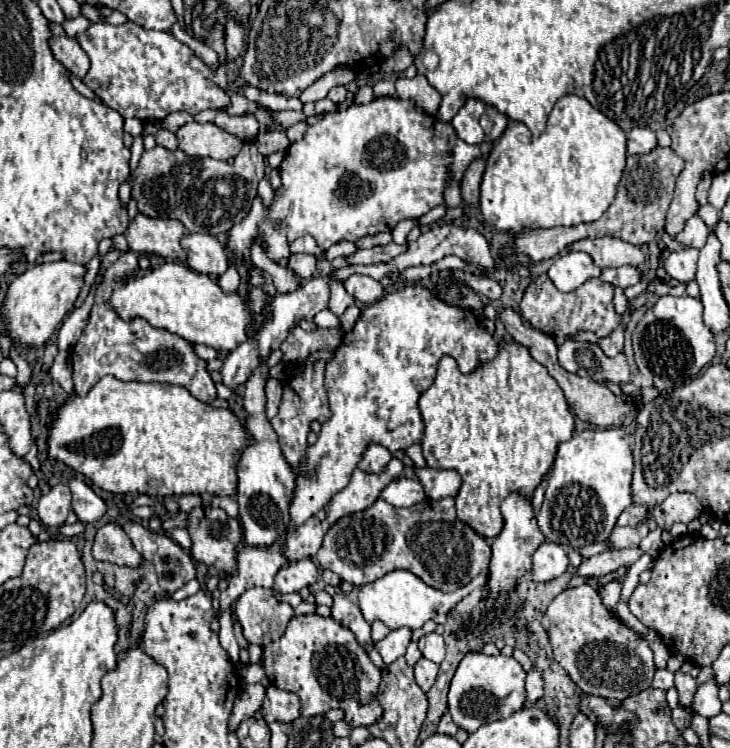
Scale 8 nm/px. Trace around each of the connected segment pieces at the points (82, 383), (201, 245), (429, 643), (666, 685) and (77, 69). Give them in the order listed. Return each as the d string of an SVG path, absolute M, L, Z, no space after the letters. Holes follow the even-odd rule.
M127 250L115 264L111 264L105 270L105 280L97 288L95 304L93 304L89 322L85 326L85 332L81 334L79 342L73 346L73 352L71 352L75 392L87 394L89 388L101 380L101 376L111 374L117 380L125 380L125 382L135 380L135 382L177 384L177 386L187 388L197 400L213 402L217 398L217 392L215 392L215 384L209 372L205 370L205 360L195 356L193 346L187 340L179 338L177 334L157 330L149 326L147 320L141 320L141 318L135 318L127 324L107 304L111 290L121 284L119 276L131 272L133 268L137 268L137 256L131 250ZM101 348L105 348L105 352L95 352Z
M189 234L181 240L181 246L187 252L187 264L195 272L201 270L207 276L221 276L229 268L227 252L215 236Z
M431 632L431 634L423 636L419 640L419 650L421 650L421 654L427 660L431 660L435 664L441 664L441 660L445 658L445 642L443 642L443 636L437 634L437 632Z
M659 668L655 672L655 678L653 678L653 688L661 688L661 690L669 690L673 686L673 674L667 670L667 668Z
M51 36L49 38L51 52L57 62L61 62L67 70L71 70L77 78L83 78L85 72L89 70L89 58L81 50L75 38L69 36Z

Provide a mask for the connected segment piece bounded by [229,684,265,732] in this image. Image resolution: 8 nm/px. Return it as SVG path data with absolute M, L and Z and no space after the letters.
M263 684L245 686L233 704L233 712L229 718L229 730L235 732L235 728L241 724L241 720L255 716L255 712L261 708L263 698L265 698L265 686Z

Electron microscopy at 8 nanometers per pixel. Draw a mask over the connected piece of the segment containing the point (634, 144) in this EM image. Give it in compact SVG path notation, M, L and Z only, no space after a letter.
M633 128L627 134L627 152L629 154L649 154L657 148L657 136L649 128Z

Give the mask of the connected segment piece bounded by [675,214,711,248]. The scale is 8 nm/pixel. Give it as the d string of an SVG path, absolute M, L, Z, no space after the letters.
M693 214L693 216L687 220L683 232L679 232L679 234L675 236L675 240L683 242L683 244L687 244L687 246L691 246L691 248L703 248L709 232L711 232L711 230L709 230L707 224L701 220L701 216L699 216L699 214Z

